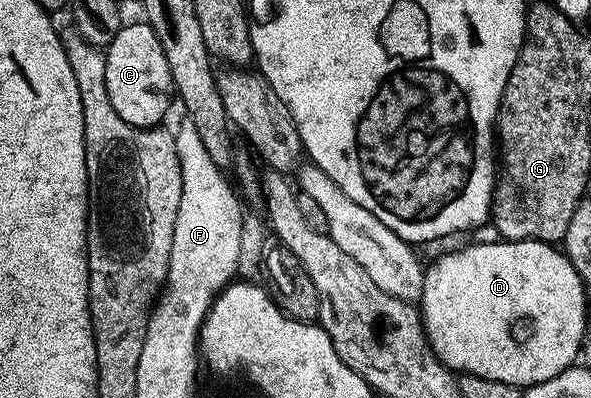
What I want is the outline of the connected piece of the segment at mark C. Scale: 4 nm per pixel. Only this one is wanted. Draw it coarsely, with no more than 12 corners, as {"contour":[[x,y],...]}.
{"contour":[[149,23],[122,25],[104,51],[111,108],[153,128],[173,90]]}

